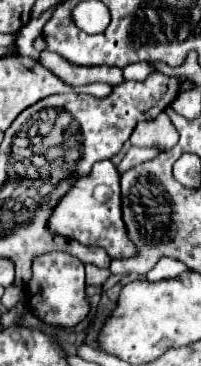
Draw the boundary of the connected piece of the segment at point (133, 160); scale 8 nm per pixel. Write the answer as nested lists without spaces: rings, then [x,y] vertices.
[[[130,147],[128,153],[126,153],[126,157],[122,159],[122,163],[116,169],[118,169],[118,173],[124,173],[124,171],[132,169],[138,163],[144,163],[148,159],[154,159],[156,153],[160,153],[156,147],[152,147],[152,149],[148,149],[148,147]]]

